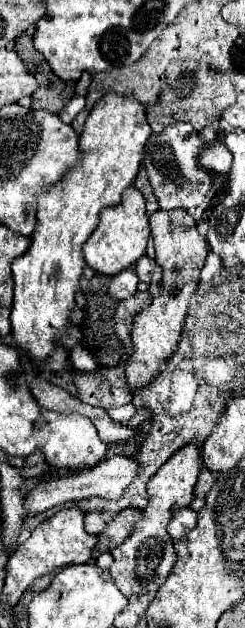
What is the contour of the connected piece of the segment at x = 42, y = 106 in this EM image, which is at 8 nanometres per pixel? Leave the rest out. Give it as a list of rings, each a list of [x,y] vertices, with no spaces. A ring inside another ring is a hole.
[[[34,28],[26,30],[16,38],[16,54],[22,58],[26,70],[32,72],[40,84],[38,90],[32,94],[32,108],[58,114],[66,106],[66,102],[74,96],[76,82],[64,82],[50,70],[48,62],[34,48],[32,36]]]

